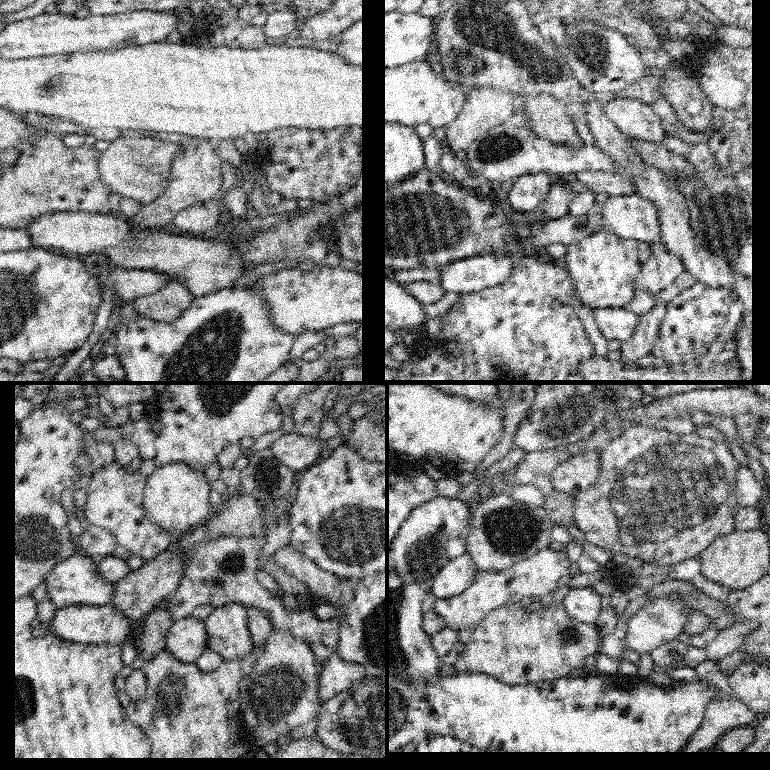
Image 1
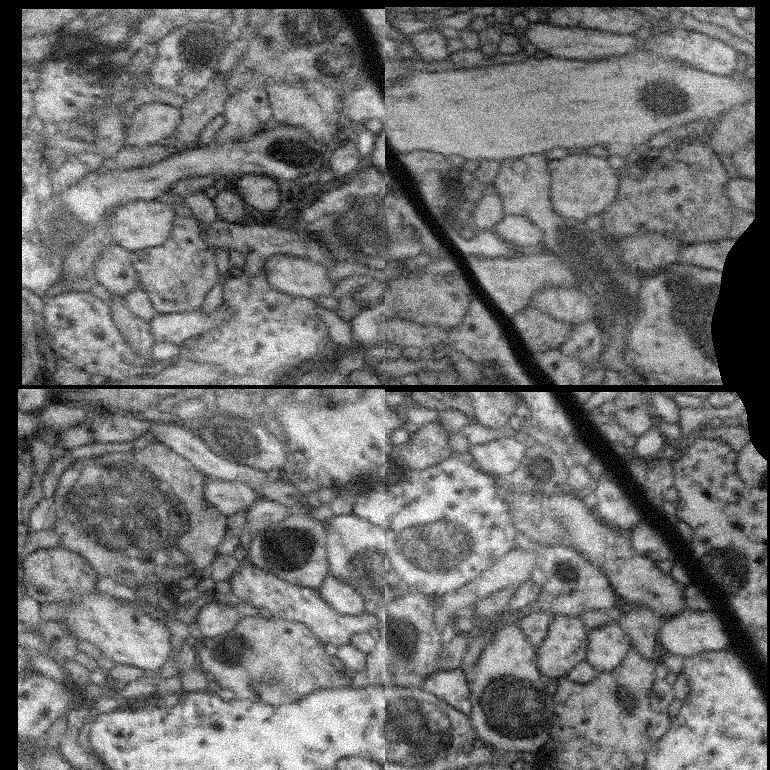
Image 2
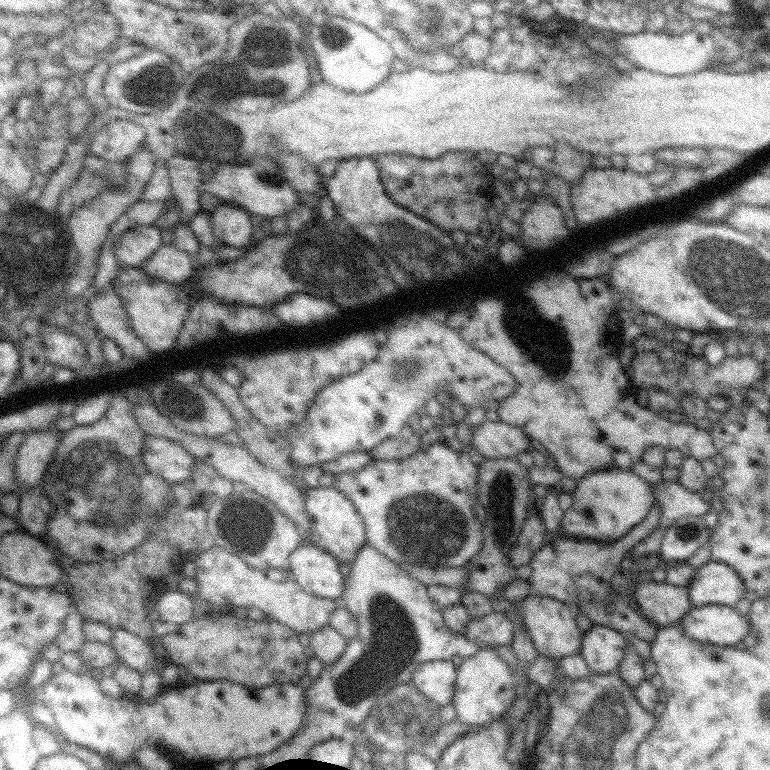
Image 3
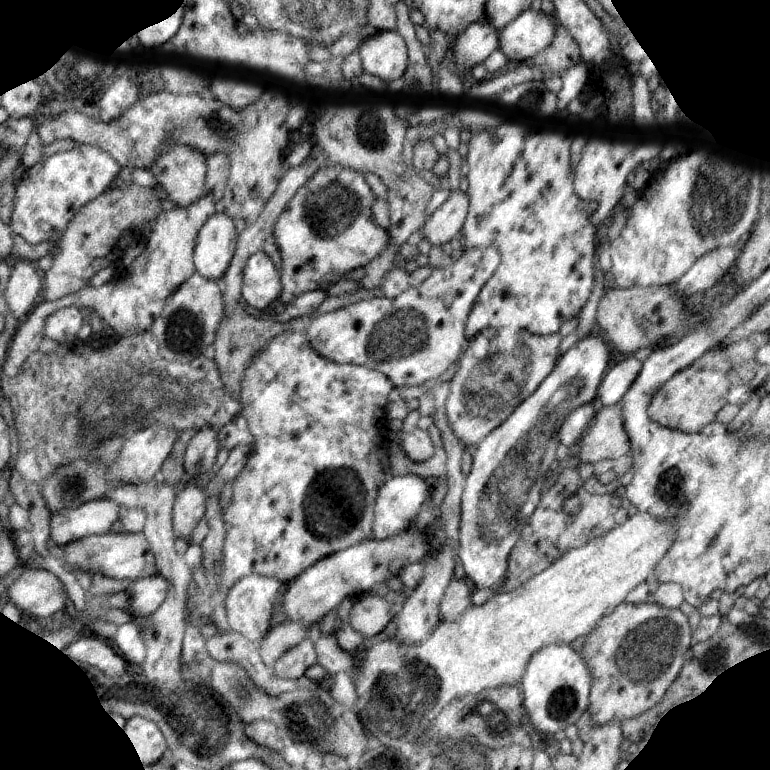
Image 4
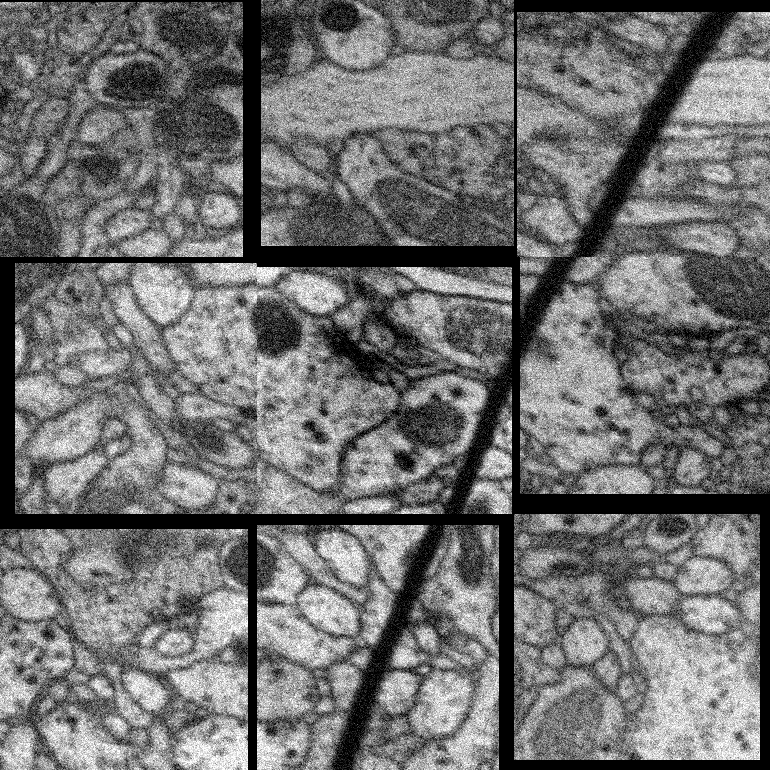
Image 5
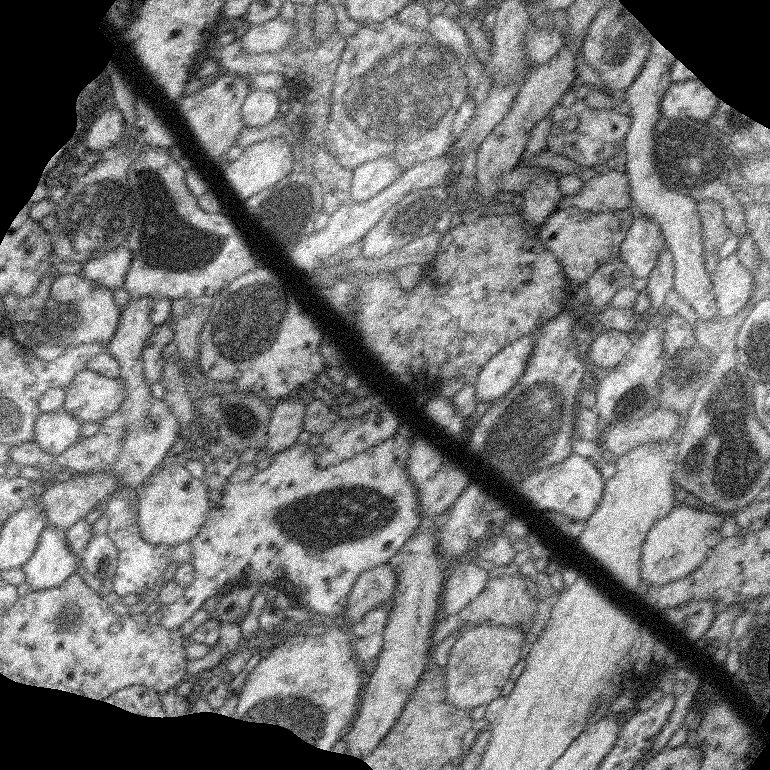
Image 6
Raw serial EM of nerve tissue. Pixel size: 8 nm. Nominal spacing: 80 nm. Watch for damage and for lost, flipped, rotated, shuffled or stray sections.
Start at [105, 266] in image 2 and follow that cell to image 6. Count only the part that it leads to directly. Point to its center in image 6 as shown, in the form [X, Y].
[603, 194]

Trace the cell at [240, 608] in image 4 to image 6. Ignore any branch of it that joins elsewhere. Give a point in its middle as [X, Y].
[581, 243]

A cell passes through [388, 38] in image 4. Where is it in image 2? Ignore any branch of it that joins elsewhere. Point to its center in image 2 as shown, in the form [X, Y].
[609, 646]

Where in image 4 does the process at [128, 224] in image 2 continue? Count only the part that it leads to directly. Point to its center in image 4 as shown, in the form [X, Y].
[293, 663]

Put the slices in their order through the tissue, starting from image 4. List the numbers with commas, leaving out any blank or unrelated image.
4, 5, 3, 6, 1, 2

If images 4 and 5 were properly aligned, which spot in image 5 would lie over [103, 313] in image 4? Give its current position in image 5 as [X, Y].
[202, 628]

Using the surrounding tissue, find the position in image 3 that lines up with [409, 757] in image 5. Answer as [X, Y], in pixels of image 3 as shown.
[444, 747]

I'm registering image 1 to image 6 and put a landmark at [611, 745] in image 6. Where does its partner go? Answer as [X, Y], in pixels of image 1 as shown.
[132, 14]

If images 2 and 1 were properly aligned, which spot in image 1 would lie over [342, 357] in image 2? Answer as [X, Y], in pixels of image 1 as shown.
[440, 349]

